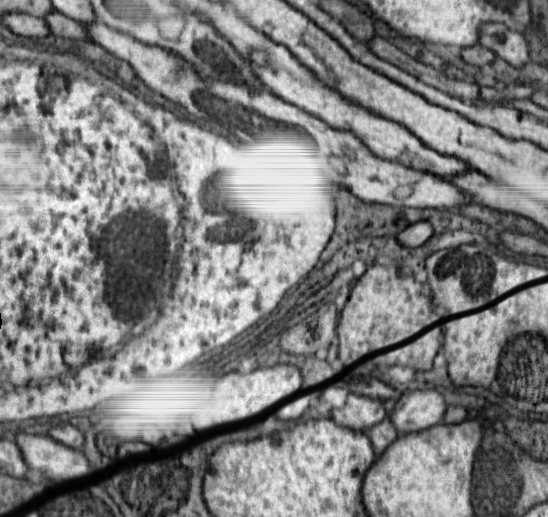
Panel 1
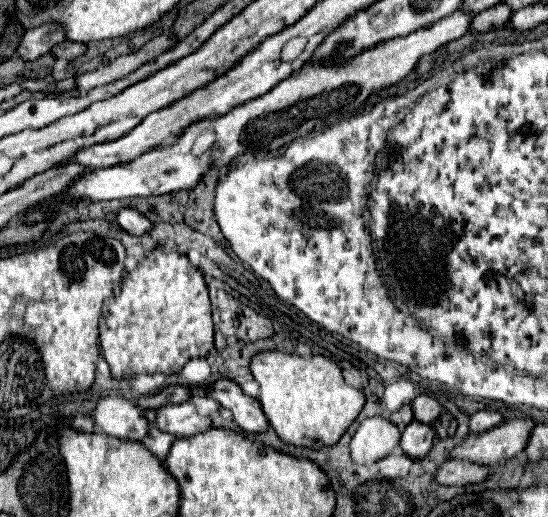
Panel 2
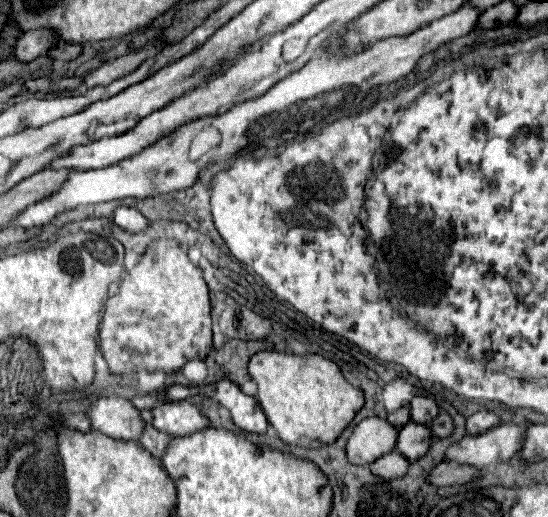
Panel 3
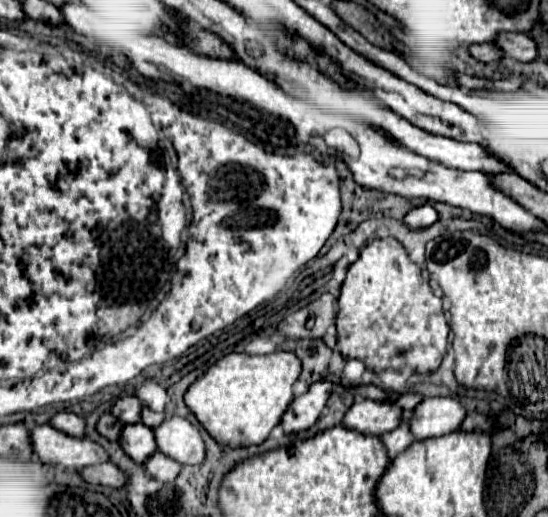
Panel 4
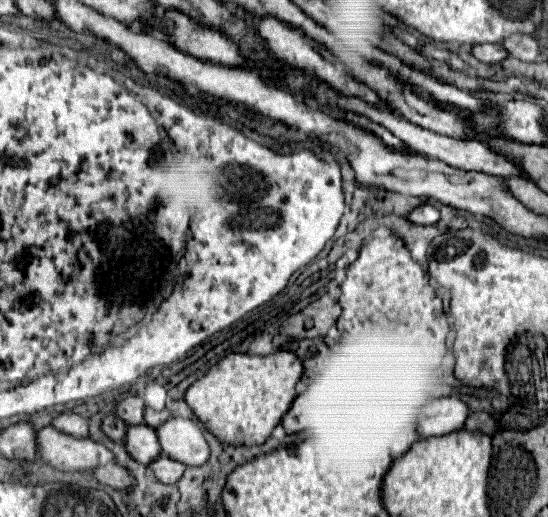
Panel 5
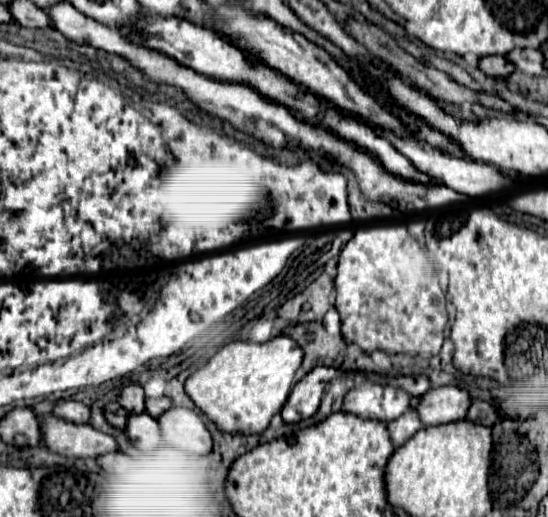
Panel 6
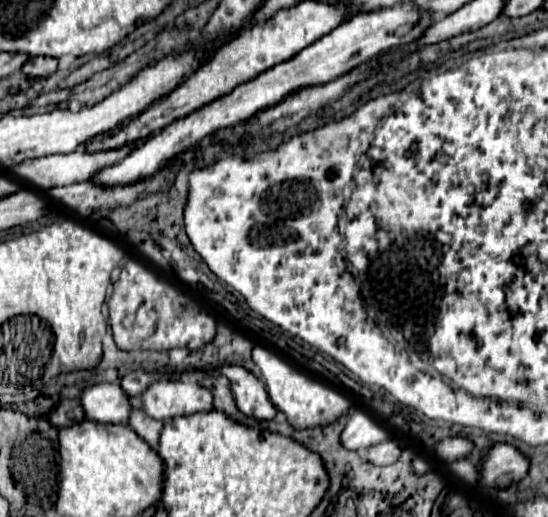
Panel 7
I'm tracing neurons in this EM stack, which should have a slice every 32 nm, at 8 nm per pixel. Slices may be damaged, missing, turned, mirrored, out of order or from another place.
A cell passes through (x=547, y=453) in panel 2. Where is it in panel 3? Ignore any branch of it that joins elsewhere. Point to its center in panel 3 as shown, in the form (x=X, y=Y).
(x=541, y=441)

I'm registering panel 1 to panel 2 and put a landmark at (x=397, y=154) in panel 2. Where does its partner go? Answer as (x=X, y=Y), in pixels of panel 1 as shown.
(x=154, y=163)

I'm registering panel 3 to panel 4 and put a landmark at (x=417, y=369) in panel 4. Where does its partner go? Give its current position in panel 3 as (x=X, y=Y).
(x=130, y=369)

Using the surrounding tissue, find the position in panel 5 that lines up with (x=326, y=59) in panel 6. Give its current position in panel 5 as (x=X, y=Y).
(x=325, y=50)

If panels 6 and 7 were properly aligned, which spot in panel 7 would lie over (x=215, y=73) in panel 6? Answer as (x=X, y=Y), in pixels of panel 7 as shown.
(x=328, y=72)

